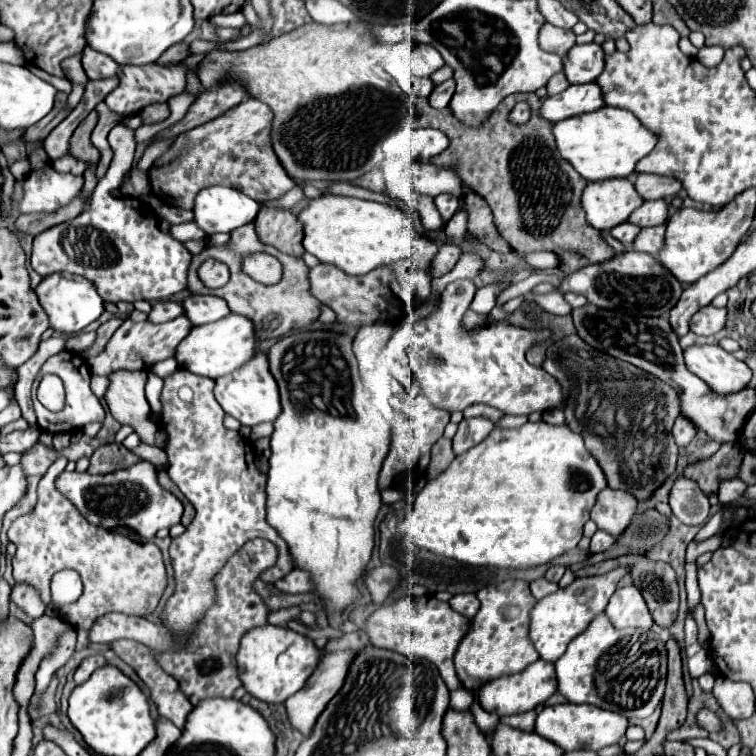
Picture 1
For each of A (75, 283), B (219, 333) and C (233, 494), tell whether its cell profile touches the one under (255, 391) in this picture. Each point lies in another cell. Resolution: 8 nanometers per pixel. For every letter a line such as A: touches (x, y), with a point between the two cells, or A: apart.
A: apart
B: touches (238, 366)
C: touches (215, 398)

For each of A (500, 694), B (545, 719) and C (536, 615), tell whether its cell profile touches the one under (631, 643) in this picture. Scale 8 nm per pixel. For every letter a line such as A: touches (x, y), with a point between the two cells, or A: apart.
A: touches (555, 676)
B: touches (600, 707)
C: touches (578, 634)

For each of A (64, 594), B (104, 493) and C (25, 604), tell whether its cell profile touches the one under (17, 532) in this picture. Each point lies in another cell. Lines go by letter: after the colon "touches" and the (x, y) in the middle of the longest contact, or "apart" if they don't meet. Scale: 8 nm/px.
A: touches (81, 582)
B: touches (77, 508)
C: touches (35, 587)

